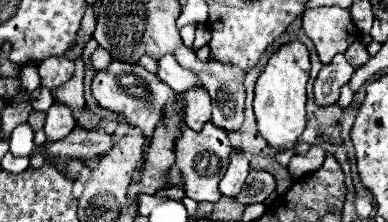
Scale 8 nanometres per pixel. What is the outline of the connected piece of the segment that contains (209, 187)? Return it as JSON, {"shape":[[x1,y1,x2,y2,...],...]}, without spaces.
{"shape":[[207,122,201,132,193,132,191,128,183,126,183,136,175,146,177,154,175,166,183,172,185,194,195,202,219,202,219,198,223,196,219,190,219,182,225,176,233,152,235,148,231,146,227,134,221,132,221,128,215,128,211,122]]}

